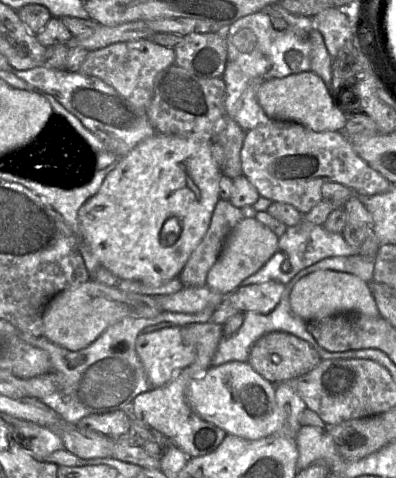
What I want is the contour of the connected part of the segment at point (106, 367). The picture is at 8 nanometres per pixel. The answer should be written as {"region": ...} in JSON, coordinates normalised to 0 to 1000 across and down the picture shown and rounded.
{"region":[[[523,640],[497,655],[407,653],[386,665],[313,665],[275,682],[225,724],[197,734],[164,730],[111,703],[68,701],[61,715],[93,724],[124,741],[129,778],[146,789],[149,799],[149,818],[98,837],[187,889],[225,868],[268,866],[295,858],[323,860],[346,826],[384,814],[341,732],[343,707],[359,690],[407,674],[429,674],[439,680],[518,676],[533,667],[543,644]]]}

